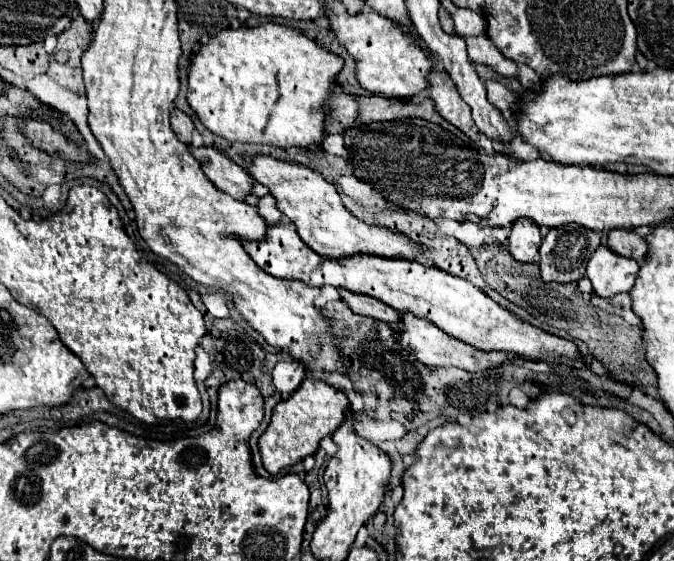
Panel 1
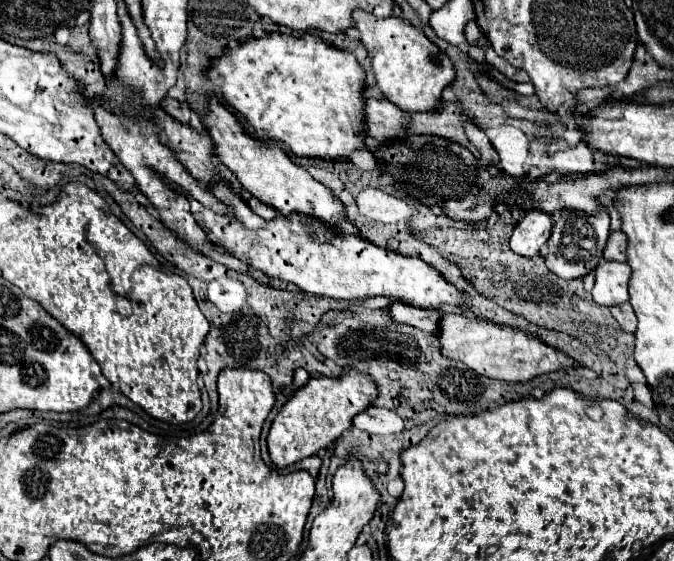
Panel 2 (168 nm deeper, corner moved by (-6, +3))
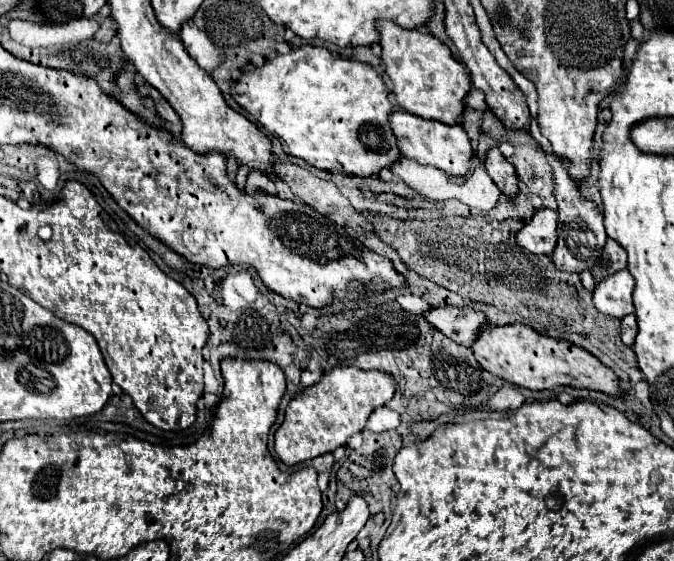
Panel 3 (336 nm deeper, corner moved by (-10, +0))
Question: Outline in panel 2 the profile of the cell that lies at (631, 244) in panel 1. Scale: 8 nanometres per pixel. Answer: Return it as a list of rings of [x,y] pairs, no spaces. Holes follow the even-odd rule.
[[[610,232],[610,244],[606,244],[604,248],[604,258],[626,262],[626,250],[628,250],[628,236],[624,232]]]

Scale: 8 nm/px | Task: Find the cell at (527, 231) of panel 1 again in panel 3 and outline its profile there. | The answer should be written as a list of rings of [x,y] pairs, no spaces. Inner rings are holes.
[[[538,209],[534,217],[518,231],[518,245],[536,255],[550,255],[556,247],[556,221],[556,211]]]

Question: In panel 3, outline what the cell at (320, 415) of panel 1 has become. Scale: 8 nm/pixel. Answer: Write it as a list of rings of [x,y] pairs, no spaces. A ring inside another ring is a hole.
[[[334,367],[332,371],[328,371],[326,375],[322,375],[322,379],[306,389],[300,389],[292,401],[286,407],[286,419],[284,423],[278,427],[276,435],[274,435],[274,449],[278,453],[278,457],[286,463],[286,465],[296,465],[300,461],[308,461],[314,459],[318,455],[330,453],[340,445],[346,445],[346,441],[356,433],[362,431],[368,415],[376,409],[386,405],[392,397],[394,397],[396,385],[394,385],[394,377],[386,371],[364,371],[358,367]]]

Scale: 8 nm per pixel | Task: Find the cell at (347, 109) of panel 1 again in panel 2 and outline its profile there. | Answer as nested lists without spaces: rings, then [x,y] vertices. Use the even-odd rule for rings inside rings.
[[[364,100],[364,128],[366,134],[376,140],[402,138],[404,128],[408,124],[408,116],[390,100]]]

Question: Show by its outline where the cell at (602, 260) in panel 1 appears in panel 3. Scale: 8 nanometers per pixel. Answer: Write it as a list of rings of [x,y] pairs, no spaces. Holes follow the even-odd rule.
[[[622,269],[606,279],[602,279],[594,289],[594,305],[600,313],[622,319],[634,313],[632,303],[634,291],[634,277],[628,269]]]

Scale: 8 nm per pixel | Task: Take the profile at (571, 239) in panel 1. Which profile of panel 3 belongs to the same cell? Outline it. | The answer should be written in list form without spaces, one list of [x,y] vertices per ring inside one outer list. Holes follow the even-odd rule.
[[[531,117],[530,133],[534,133],[536,141],[542,145],[542,149],[548,155],[548,163],[552,167],[552,177],[554,177],[554,197],[558,203],[558,245],[552,253],[554,265],[560,271],[574,271],[574,273],[582,273],[586,269],[590,269],[594,265],[594,259],[598,259],[598,255],[602,253],[602,247],[608,239],[606,231],[604,231],[604,219],[602,213],[598,211],[598,207],[588,201],[578,187],[574,187],[574,181],[568,177],[568,171],[562,167],[562,163],[552,155],[552,147],[550,141],[544,139],[544,135],[540,133],[538,122]]]

